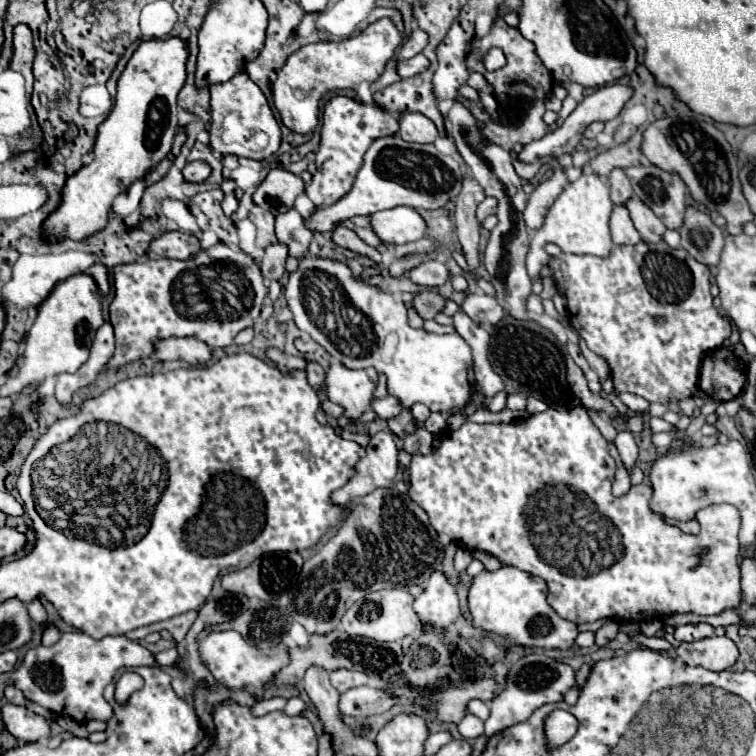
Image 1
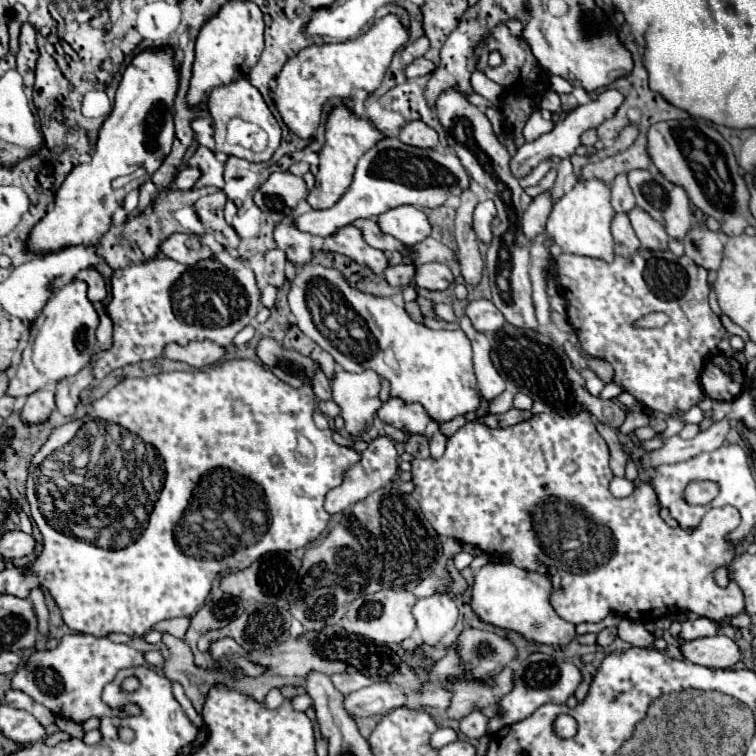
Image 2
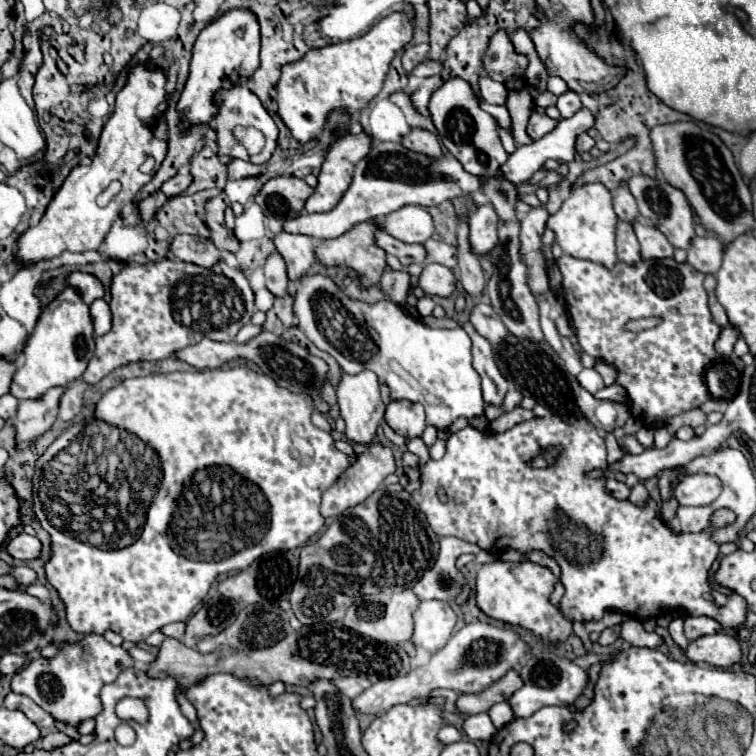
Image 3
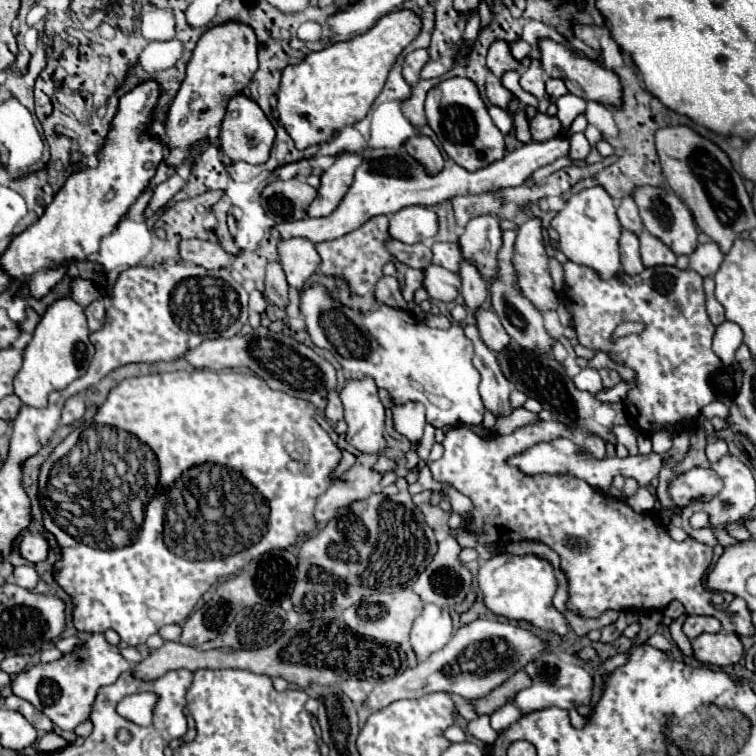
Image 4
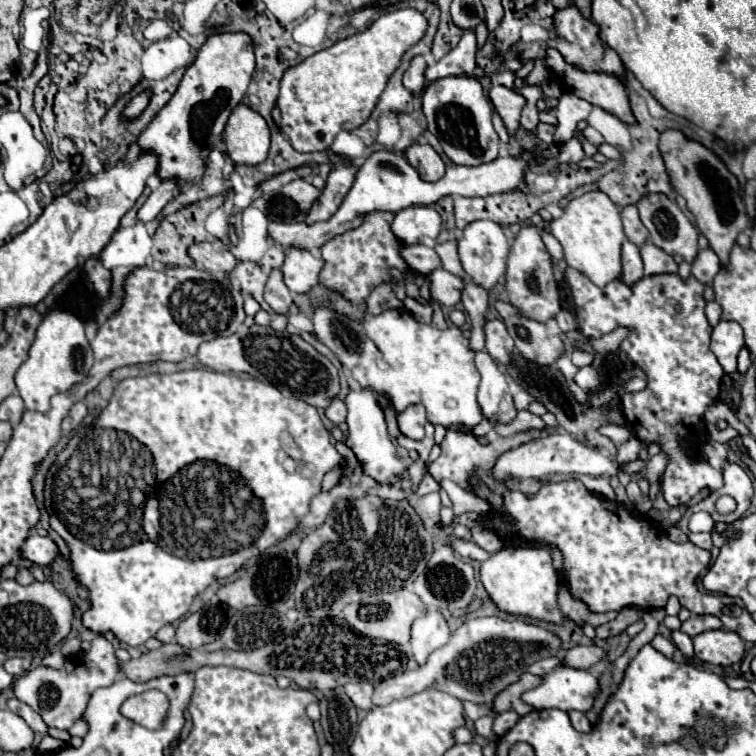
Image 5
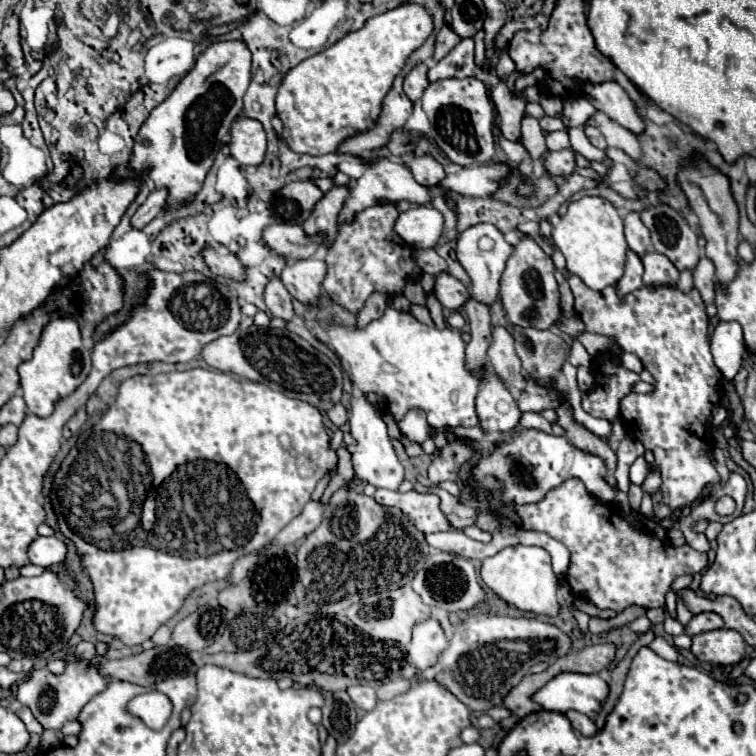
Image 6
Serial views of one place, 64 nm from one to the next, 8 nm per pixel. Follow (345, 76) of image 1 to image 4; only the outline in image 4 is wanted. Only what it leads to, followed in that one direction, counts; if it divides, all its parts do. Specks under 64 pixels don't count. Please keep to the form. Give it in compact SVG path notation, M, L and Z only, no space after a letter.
M394 10L382 16L368 32L312 52L302 62L284 68L278 92L278 114L294 146L306 150L326 144L334 138L334 132L360 122L384 88L398 54L420 34L420 28L422 18L416 12Z

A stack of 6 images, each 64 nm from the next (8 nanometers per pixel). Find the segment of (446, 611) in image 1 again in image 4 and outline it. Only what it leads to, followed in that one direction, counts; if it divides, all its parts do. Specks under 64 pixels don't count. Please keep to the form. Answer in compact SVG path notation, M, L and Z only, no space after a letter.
M426 604L422 614L414 620L410 642L420 660L426 660L432 652L440 650L452 636L452 618L448 610Z

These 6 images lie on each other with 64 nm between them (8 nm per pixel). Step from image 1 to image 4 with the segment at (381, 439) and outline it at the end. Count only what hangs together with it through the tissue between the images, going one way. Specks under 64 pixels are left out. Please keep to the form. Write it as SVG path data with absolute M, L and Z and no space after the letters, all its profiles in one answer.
M360 454L356 458L356 464L350 470L346 470L340 476L340 480L334 482L324 494L316 498L316 510L314 510L316 522L320 524L328 522L338 508L344 508L356 500L364 500L380 488L382 476L378 472L372 472L374 462L376 456Z

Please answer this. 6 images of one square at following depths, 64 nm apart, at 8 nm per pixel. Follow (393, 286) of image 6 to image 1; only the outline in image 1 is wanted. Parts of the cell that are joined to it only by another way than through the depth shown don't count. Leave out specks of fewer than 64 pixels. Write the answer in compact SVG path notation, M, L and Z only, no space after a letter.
M338 226L338 228L332 232L332 242L334 242L336 246L340 246L340 248L348 248L348 250L356 252L358 256L366 256L366 258L374 260L374 264L382 264L382 254L380 254L376 248L364 244L364 242L358 238L358 234L356 234L354 230L348 230L346 226Z

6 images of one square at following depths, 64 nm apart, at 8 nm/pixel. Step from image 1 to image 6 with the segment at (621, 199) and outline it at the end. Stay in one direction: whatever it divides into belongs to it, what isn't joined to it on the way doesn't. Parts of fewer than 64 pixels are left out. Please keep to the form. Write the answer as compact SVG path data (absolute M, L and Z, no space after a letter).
M630 212L626 216L626 220L624 220L624 234L626 234L628 248L632 252L636 252L640 258L644 258L650 252L650 248L652 248L650 232L642 224L642 220L640 220L640 216L636 212Z

